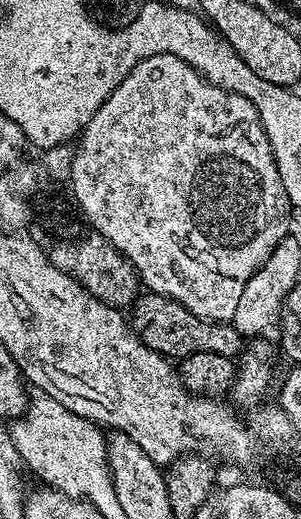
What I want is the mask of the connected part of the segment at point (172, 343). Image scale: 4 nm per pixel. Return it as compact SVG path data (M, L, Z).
M151 291L141 292L131 305L130 324L146 347L169 359L183 359L195 353L213 353L236 359L246 345L245 338L229 322L207 321L194 315L194 311L182 307L182 303Z

